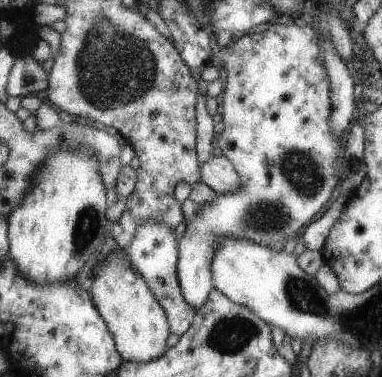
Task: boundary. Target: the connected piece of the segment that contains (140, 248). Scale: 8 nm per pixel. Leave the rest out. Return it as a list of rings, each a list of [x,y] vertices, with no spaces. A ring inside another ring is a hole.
[[[151,219],[138,227],[138,233],[129,246],[122,247],[122,253],[130,260],[131,268],[137,271],[150,285],[151,291],[166,309],[171,323],[172,333],[180,338],[187,334],[194,325],[198,309],[189,304],[183,294],[179,276],[180,242],[173,226]]]

